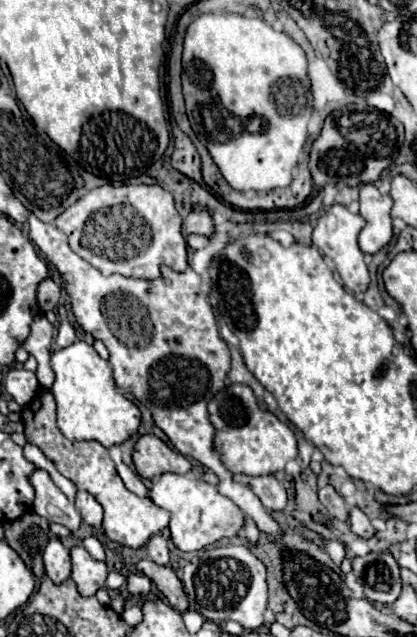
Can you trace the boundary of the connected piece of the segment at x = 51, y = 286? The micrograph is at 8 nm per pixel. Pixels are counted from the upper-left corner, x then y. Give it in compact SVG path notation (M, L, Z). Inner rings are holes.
M44 279L38 285L38 305L40 305L40 309L44 313L54 311L58 301L60 301L60 287L52 279Z

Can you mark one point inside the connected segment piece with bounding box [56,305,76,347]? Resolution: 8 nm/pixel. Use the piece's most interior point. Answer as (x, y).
(65, 336)

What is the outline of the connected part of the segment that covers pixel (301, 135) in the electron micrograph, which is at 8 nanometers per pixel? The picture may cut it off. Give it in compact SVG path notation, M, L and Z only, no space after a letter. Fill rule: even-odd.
M204 13L186 29L182 65L182 87L190 125L196 137L210 151L224 179L238 191L270 191L288 187L308 137L308 123L298 123L298 119L310 121L314 111L304 49L286 33L274 31L260 17ZM204 71L212 73L212 81L202 81ZM202 83L210 83L210 87L204 89Z

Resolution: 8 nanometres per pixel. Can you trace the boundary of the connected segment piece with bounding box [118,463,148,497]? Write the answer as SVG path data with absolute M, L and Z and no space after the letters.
M120 463L120 465L118 465L118 473L120 473L124 485L126 485L132 493L136 493L136 495L140 495L140 497L148 497L148 489L146 489L146 485L140 481L138 475L134 475L134 471L130 471L128 465Z

